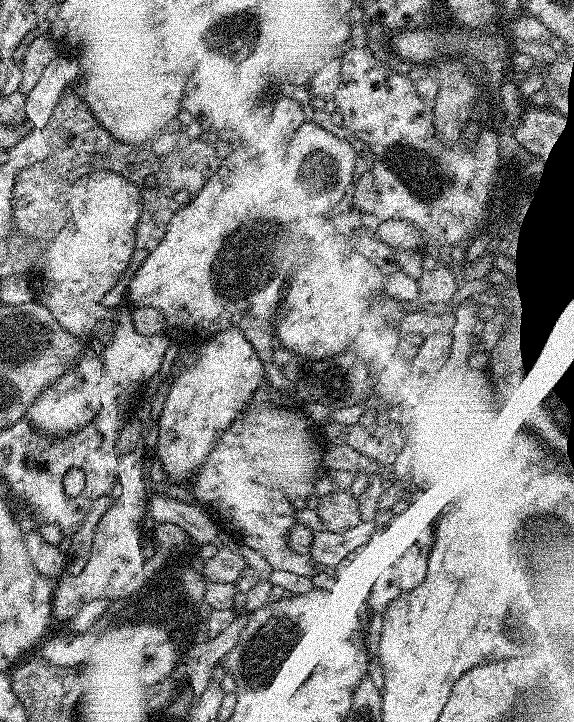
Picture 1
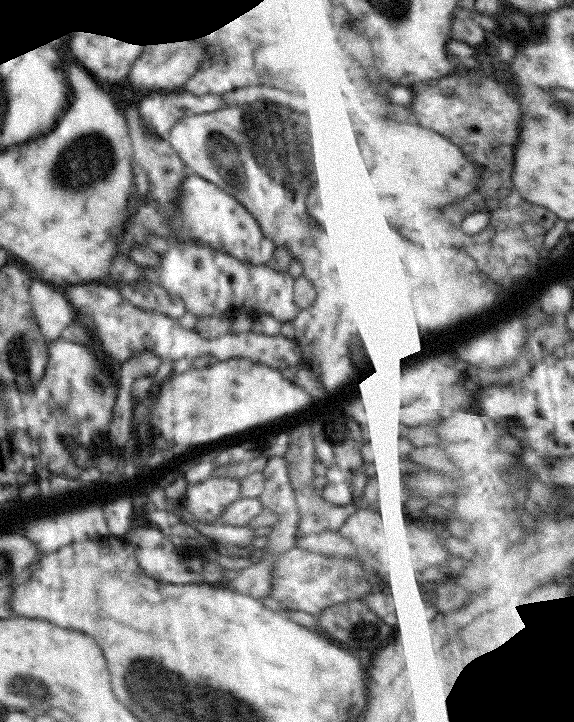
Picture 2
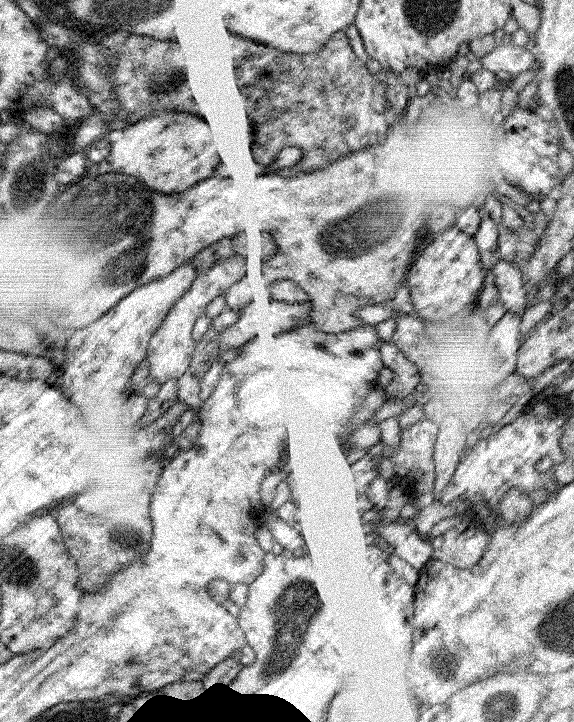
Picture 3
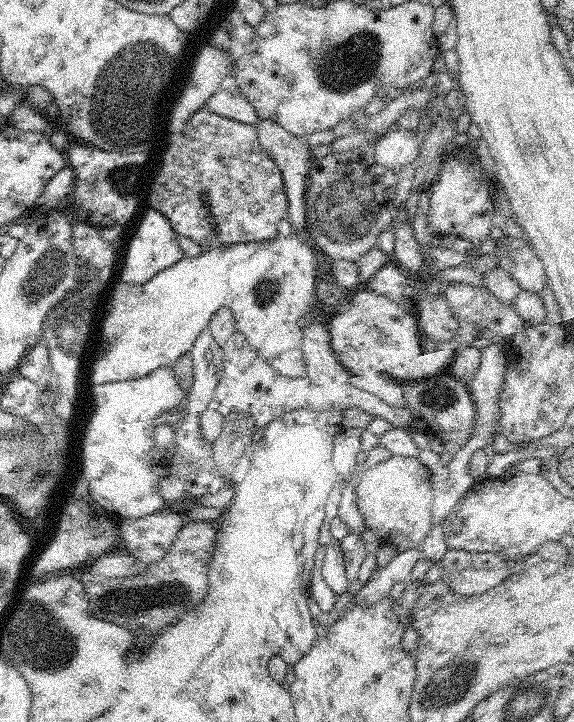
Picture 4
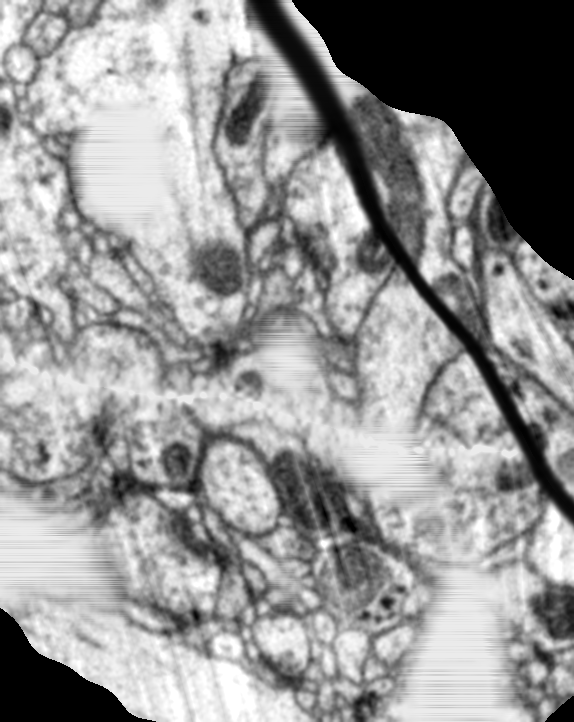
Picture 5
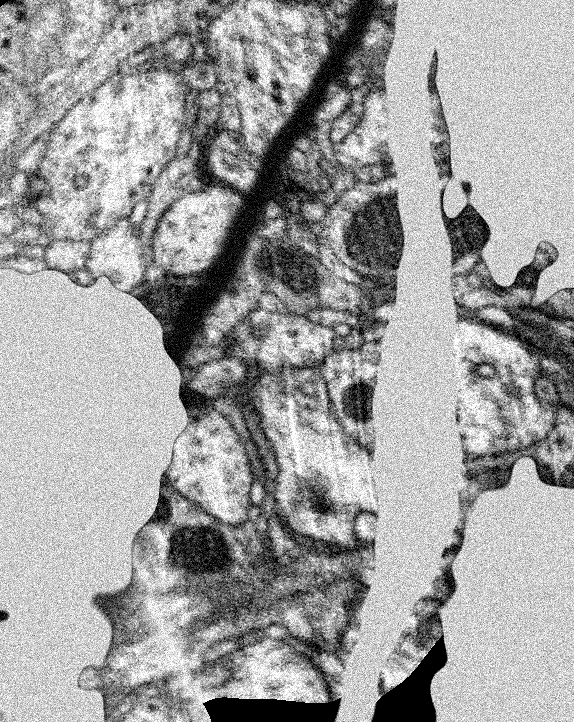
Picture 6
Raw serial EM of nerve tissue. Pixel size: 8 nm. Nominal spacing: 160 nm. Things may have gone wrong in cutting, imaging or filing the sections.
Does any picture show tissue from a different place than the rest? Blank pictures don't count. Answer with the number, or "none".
none

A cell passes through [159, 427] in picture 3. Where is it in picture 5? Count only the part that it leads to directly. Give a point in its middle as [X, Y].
[280, 151]

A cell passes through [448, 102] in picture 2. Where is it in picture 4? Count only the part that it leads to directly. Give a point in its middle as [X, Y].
[218, 180]

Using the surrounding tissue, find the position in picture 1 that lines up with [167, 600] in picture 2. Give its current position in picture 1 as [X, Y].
[445, 589]

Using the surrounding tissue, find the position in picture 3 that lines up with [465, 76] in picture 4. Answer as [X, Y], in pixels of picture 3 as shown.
[535, 56]

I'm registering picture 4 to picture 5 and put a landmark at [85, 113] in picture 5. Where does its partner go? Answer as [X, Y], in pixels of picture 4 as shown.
[265, 694]

